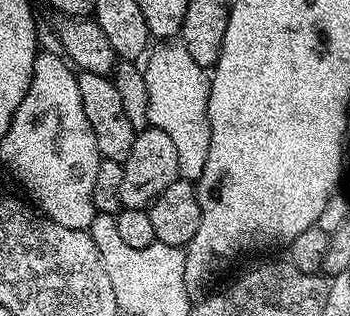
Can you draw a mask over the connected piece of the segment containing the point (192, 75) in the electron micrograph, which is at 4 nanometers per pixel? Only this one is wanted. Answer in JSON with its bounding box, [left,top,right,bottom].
[144,41,211,181]

